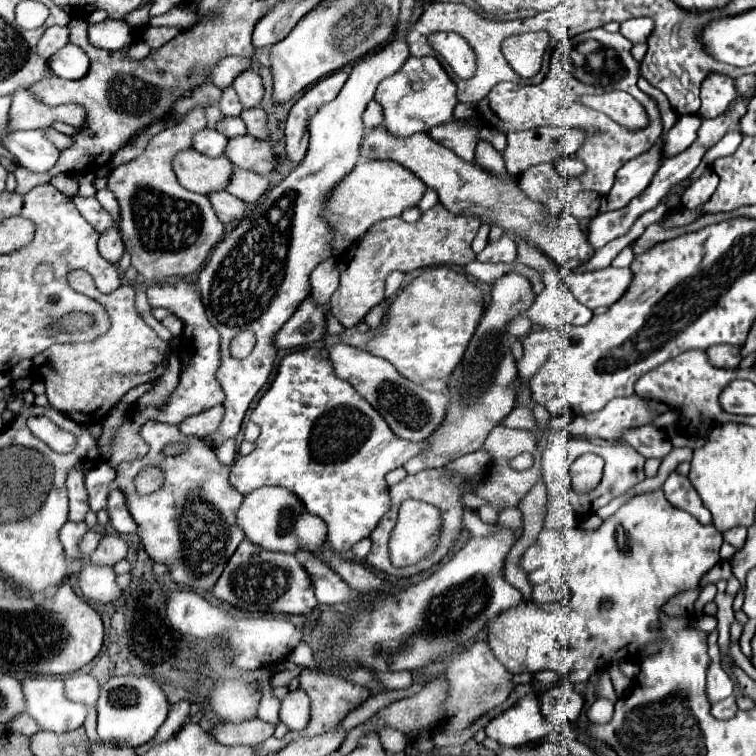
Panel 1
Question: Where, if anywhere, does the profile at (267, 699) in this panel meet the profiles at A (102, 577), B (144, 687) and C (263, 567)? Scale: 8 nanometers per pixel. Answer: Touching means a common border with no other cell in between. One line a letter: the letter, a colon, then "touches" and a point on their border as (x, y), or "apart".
A: apart
B: apart
C: apart

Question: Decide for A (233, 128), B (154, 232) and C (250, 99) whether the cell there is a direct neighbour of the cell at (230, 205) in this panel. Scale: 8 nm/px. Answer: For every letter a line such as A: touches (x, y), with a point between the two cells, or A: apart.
A: apart
B: touches (215, 212)
C: apart

